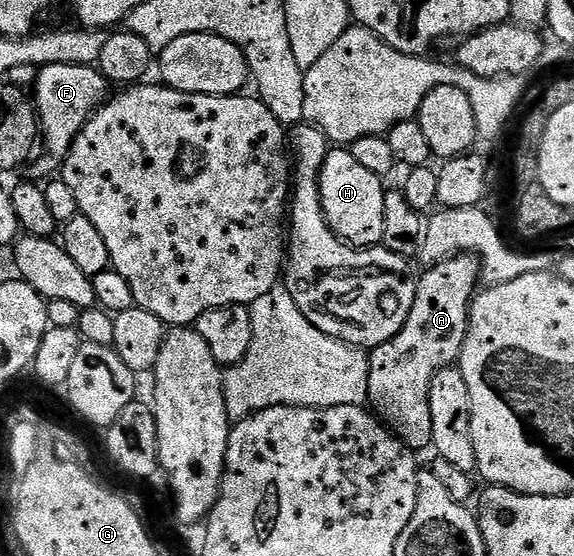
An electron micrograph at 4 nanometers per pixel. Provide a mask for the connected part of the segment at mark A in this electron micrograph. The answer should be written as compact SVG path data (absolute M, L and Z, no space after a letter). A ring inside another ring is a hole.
M460 253L435 262L428 269L417 280L414 307L402 331L393 340L377 345L369 356L369 402L376 407L377 416L413 451L432 445L430 389L438 372L460 360L483 262L477 254Z

